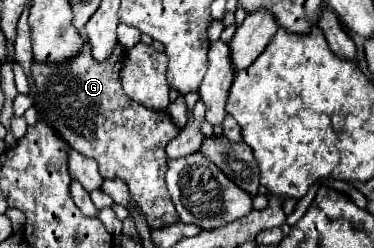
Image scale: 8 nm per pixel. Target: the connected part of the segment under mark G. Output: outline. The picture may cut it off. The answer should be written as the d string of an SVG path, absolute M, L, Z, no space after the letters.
M89 42L83 44L77 56L65 62L45 64L31 60L31 80L37 92L29 92L29 98L35 108L41 106L49 116L49 124L71 148L99 164L103 178L121 178L127 184L135 210L145 216L151 230L157 230L179 222L165 184L165 146L179 134L179 128L165 110L153 110L127 98L121 88L123 60L125 48L117 44L107 60L95 62Z

